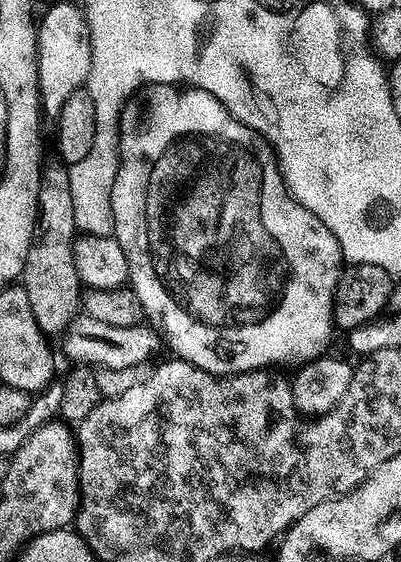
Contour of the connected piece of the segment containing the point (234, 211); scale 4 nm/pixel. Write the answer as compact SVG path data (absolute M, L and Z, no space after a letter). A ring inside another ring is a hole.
M155 83L141 88L141 90L126 103L125 109L121 113L121 160L119 161L119 169L115 177L115 185L111 189L111 209L113 210L113 235L116 238L117 244L123 249L123 253L129 262L128 286L137 294L137 299L141 302L144 318L148 320L150 324L156 325L159 328L164 342L165 339L169 342L169 347L173 350L170 352L172 352L176 358L187 361L191 365L195 365L199 369L203 369L212 375L224 377L227 375L242 375L244 371L269 369L272 368L272 363L293 363L292 365L300 365L308 363L310 359L315 359L326 354L325 346L328 345L329 338L335 334L333 325L333 294L337 288L337 282L341 280L341 272L343 270L339 241L335 241L331 229L327 229L327 225L323 225L323 221L319 221L319 217L315 217L315 213L311 213L311 209L299 205L297 200L289 194L289 190L285 188L285 178L281 176L281 169L277 166L276 154L273 148L270 147L269 142L255 129L251 129L238 121L214 95L206 91L200 91L198 87L182 89L180 86L171 83Z

